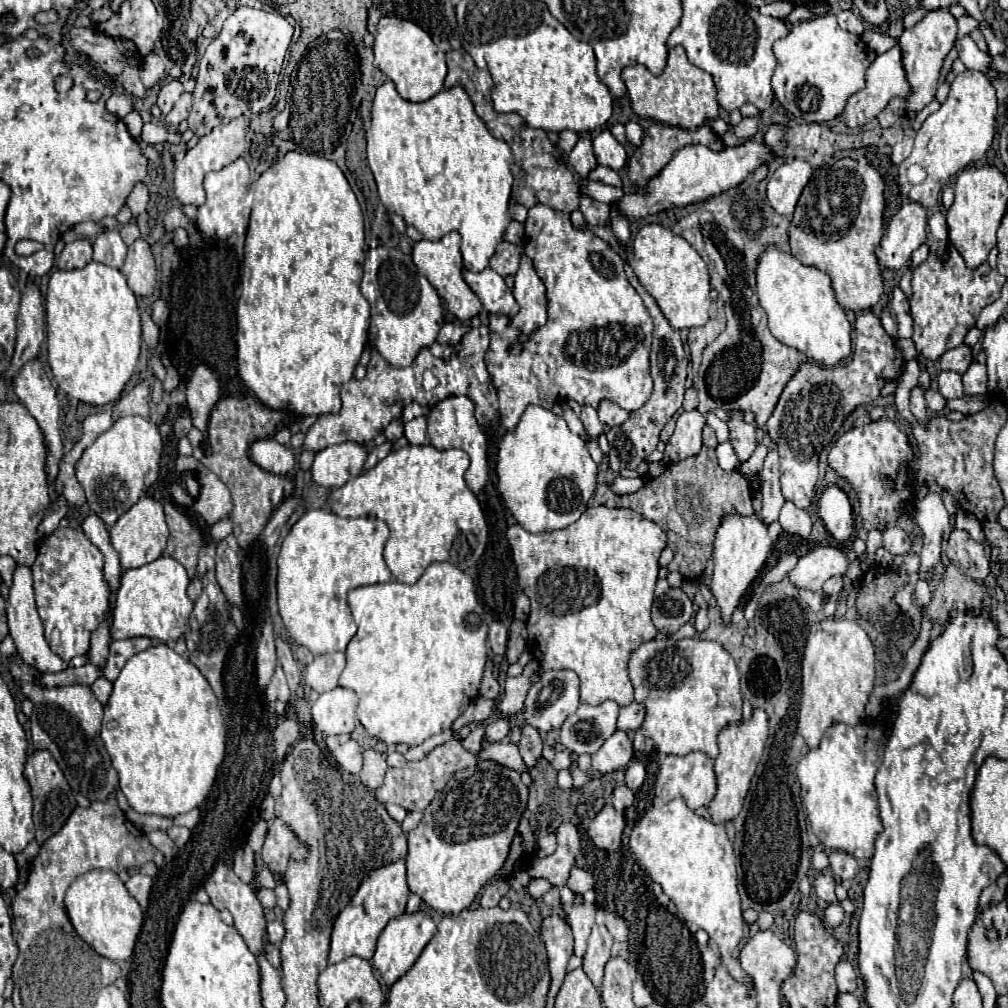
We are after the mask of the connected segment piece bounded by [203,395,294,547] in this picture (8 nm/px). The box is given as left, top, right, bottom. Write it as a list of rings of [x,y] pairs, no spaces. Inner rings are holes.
[[[253,395],[241,399],[237,397],[221,399],[217,407],[211,411],[209,429],[207,429],[211,455],[203,457],[203,465],[209,467],[229,487],[233,495],[235,509],[231,521],[233,521],[233,535],[237,537],[239,547],[249,547],[267,525],[265,521],[269,521],[273,507],[294,492],[287,477],[279,477],[269,471],[263,471],[249,459],[249,445],[253,441],[271,437],[277,429],[277,423],[281,421],[287,421],[283,413],[265,407]],[[265,511],[267,511],[267,519],[265,519]]]

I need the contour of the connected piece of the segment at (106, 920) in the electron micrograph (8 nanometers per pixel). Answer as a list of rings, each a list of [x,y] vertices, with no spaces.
[[[93,869],[77,877],[67,895],[65,905],[75,931],[99,953],[113,961],[125,961],[133,955],[137,935],[143,925],[143,911],[139,903],[129,895],[125,883],[117,873],[107,869]]]

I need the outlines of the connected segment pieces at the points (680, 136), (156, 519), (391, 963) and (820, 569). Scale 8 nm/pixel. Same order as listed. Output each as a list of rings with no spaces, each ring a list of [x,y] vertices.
[[[653,123],[653,125],[645,131],[643,145],[633,153],[633,157],[631,157],[629,163],[627,163],[627,165],[629,165],[629,179],[631,179],[635,185],[639,185],[639,187],[645,187],[647,181],[649,181],[653,175],[657,175],[681,147],[685,147],[685,145],[689,145],[689,143],[701,143],[701,145],[709,147],[711,151],[721,151],[721,149],[723,149],[723,141],[711,131],[709,125],[701,125],[701,127],[693,129],[693,131],[689,131],[689,129],[681,129],[681,127],[671,127],[671,125],[663,125],[663,123]]]
[[[143,495],[125,515],[121,515],[117,519],[117,523],[111,527],[111,543],[119,553],[121,559],[121,567],[123,569],[133,569],[133,567],[141,567],[145,563],[155,561],[157,557],[163,555],[165,545],[167,545],[167,537],[169,537],[169,529],[165,523],[165,515],[163,515],[163,505],[147,495]]]
[[[421,909],[415,913],[405,911],[387,923],[387,927],[383,929],[383,933],[377,939],[377,951],[371,959],[371,963],[379,969],[387,987],[391,987],[401,975],[405,975],[409,971],[409,967],[417,961],[417,957],[421,955],[425,945],[431,941],[435,931],[437,931],[437,925],[435,925],[433,917]]]
[[[817,547],[799,559],[789,577],[795,587],[821,591],[827,579],[845,575],[847,567],[849,559],[839,547]]]

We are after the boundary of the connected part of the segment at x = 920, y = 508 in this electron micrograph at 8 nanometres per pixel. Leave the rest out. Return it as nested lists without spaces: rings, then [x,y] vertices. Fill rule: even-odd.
[[[929,491],[923,499],[915,503],[915,521],[923,529],[923,551],[919,553],[921,557],[919,579],[931,581],[933,567],[939,563],[941,535],[945,529],[949,529],[949,513],[939,493]]]

